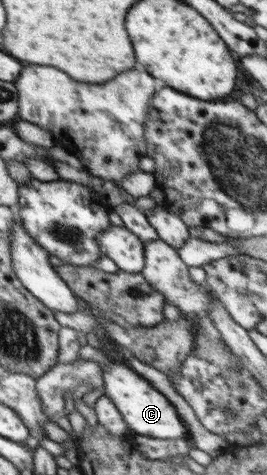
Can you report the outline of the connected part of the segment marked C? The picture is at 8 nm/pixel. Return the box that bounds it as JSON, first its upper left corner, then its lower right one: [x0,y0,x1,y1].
[78,345,188,439]

